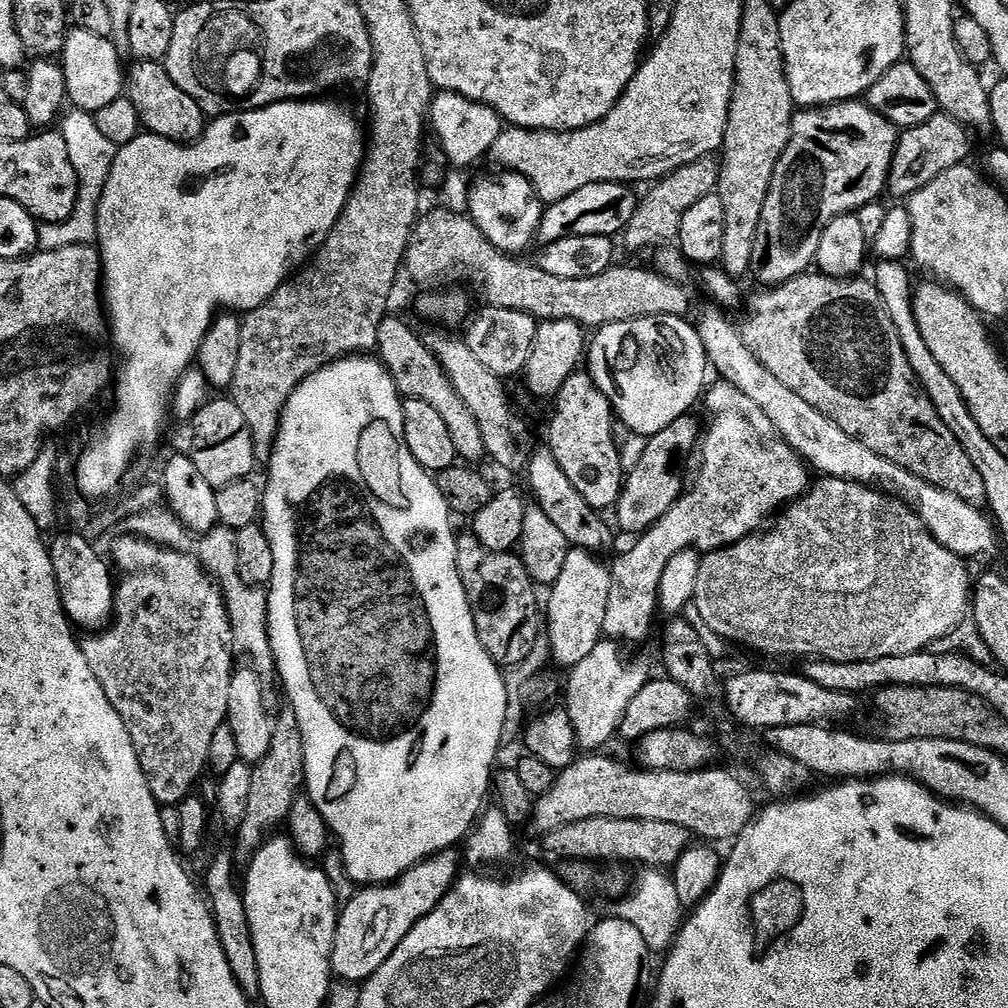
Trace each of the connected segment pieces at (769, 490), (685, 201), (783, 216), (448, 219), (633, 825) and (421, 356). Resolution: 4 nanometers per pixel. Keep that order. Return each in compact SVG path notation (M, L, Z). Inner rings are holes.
M716 382L713 388L711 385L706 392L707 400L712 421L709 422L708 428L706 424L698 444L700 465L696 468L697 480L693 484L691 481L690 487L678 498L678 502L674 502L672 509L654 527L643 533L637 539L640 541L629 552L624 552L616 561L611 561L612 581L610 602L606 606L604 636L617 642L644 640L651 634L652 619L658 616L662 574L666 570L668 560L674 558L674 554L692 549L707 554L759 533L785 505L800 499L810 487L809 465L805 463L800 453L784 440L774 422L770 422L770 418L762 410L762 406L758 406L758 402L742 394L738 386L727 382Z
M712 158L695 160L689 164L681 164L668 173L667 176L655 181L652 188L637 203L634 218L630 218L628 227L622 233L625 240L634 251L643 248L659 249L669 242L675 241L680 234L682 218L698 198L706 198L717 191L720 182L720 164Z
M860 98L800 110L793 115L792 140L774 170L766 206L762 206L762 222L758 222L758 238L754 242L752 272L761 280L761 285L785 284L805 275L811 269L808 267L816 264L818 246L826 226L830 226L834 218L858 213L860 208L885 195L897 141L896 125Z
M436 208L433 212L425 211L416 221L412 237L408 243L406 272L409 272L420 284L428 286L452 286L466 280L473 284L484 295L484 304L494 308L518 310L530 314L537 320L569 320L578 322L585 330L599 330L607 324L630 322L638 318L651 316L687 317L692 308L692 296L683 287L683 283L670 280L659 272L648 268L607 268L602 274L594 274L594 278L558 278L555 274L546 274L539 263L523 264L523 259L513 258L502 253L488 241L486 234L478 230L472 217L463 211L451 212L448 208Z
M586 818L586 822L574 822L574 826L562 826L562 830L554 830L547 833L543 837L544 848L552 856L557 856L563 862L597 862L596 860L616 860L612 862L619 862L621 865L629 866L628 864L644 864L640 866L647 866L652 870L668 870L676 865L678 858L682 858L682 854L690 846L690 833L682 826L674 826L674 822L646 822L638 818Z
M389 314L385 316L382 326L378 328L375 351L384 369L394 378L396 389L400 391L401 397L430 402L430 406L434 406L434 410L442 414L442 422L446 422L450 430L450 438L454 438L456 454L461 461L476 462L472 460L485 459L482 430L478 428L478 422L470 412L470 406L466 406L466 402L452 385L446 370L428 347L423 335L419 336L406 321L399 320L395 314Z

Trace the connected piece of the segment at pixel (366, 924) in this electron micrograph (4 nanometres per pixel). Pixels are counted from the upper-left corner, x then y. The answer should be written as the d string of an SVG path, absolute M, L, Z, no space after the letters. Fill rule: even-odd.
M455 851L438 852L421 860L391 884L364 886L348 905L343 905L336 921L336 937L332 947L332 970L344 980L366 982L394 954L394 950L410 934L410 930L435 910L452 888L461 871Z

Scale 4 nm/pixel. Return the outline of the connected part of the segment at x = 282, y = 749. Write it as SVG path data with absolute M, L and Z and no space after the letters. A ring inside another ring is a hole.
M284 710L281 716L277 715L274 720L274 738L270 742L270 754L262 758L260 764L254 768L254 786L250 786L250 802L246 809L246 818L242 818L236 836L236 848L244 855L244 858L251 858L255 852L277 831L276 828L285 823L294 806L296 797L301 795L304 788L304 763L306 754L304 753L304 743L302 742L302 730L296 721L296 715L291 710Z

